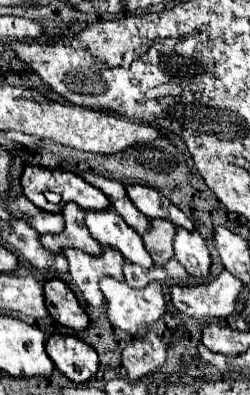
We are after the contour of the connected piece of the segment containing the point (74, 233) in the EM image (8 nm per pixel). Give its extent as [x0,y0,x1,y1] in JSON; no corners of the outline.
[41,205,103,257]

